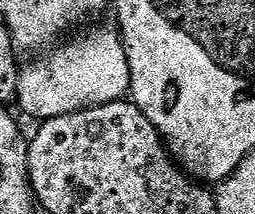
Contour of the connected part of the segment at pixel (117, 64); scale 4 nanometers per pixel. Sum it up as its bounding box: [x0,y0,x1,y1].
[18,28,131,122]

